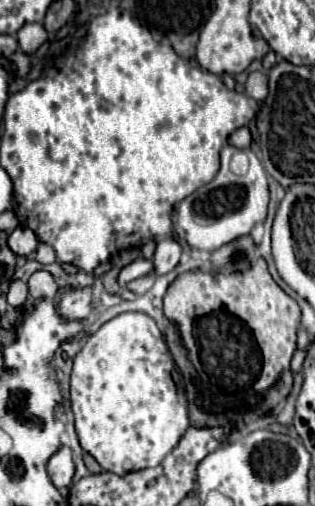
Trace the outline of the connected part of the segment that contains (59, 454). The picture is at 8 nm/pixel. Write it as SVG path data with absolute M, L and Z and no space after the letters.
M61 446L47 462L47 474L51 478L51 482L57 488L67 488L71 486L73 474L75 474L75 466L71 460L71 450L67 446Z

